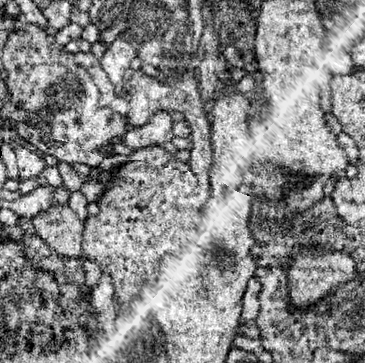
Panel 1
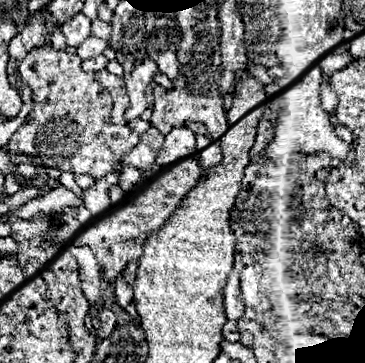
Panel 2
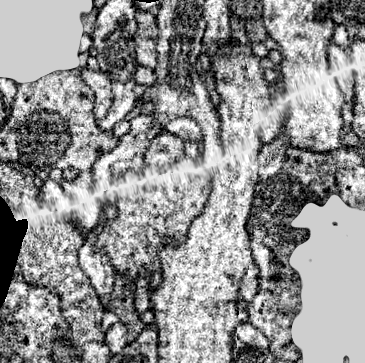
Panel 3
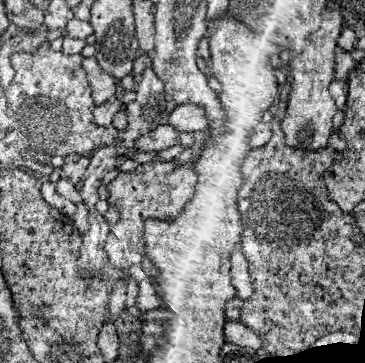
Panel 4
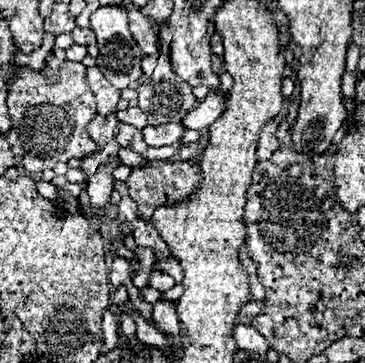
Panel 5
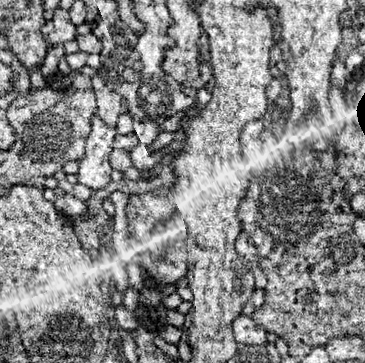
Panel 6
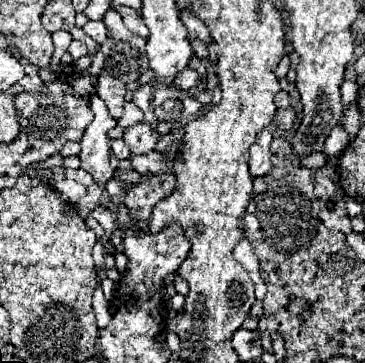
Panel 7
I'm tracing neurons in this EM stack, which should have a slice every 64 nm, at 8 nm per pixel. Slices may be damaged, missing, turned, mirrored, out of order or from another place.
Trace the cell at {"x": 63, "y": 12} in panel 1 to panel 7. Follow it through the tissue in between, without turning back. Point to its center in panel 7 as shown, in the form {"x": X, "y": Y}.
{"x": 60, "y": 15}

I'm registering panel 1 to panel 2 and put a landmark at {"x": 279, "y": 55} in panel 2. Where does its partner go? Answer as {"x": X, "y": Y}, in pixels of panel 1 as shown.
{"x": 256, "y": 40}

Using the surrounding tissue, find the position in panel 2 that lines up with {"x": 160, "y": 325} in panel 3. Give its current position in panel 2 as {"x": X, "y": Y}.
{"x": 147, "y": 314}

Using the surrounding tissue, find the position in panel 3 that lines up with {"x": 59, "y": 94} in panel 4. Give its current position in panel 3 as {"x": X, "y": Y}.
{"x": 59, "y": 108}

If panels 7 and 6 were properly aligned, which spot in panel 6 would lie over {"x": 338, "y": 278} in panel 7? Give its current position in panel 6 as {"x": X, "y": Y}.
{"x": 341, "y": 264}

